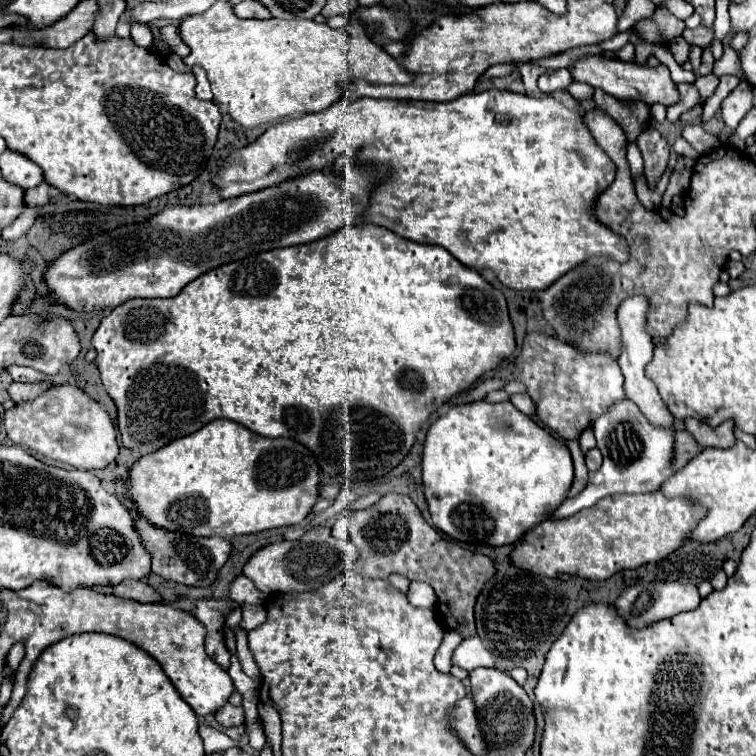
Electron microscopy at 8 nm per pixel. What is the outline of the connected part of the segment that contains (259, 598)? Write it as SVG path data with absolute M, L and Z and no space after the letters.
M238 575L230 587L228 587L228 595L232 601L236 603L262 603L264 601L264 595L256 589L256 585L244 577L244 575Z

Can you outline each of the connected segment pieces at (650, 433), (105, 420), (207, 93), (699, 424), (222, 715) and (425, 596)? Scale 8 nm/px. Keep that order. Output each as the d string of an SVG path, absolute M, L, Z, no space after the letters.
M618 401L592 427L598 449L604 455L604 463L596 473L590 473L590 481L582 493L572 499L564 499L562 505L550 515L550 519L566 519L574 513L592 507L606 495L616 493L652 493L676 473L674 469L674 429L650 425L648 419L632 401Z
M56 385L28 405L14 405L4 415L8 437L30 451L42 453L48 459L68 463L76 469L104 469L118 455L116 429L98 401L88 397L76 385Z
M192 67L192 73L196 77L196 97L198 99L212 99L212 91L210 91L210 83L206 79L206 73L202 67Z
M686 419L684 423L686 423L686 429L696 437L696 441L700 445L726 449L726 447L734 445L734 441L736 441L732 419L724 421L720 427L708 427L704 421L698 421L698 419Z
M226 703L224 707L220 707L216 711L216 721L222 727L238 727L244 723L244 709L242 707L232 707L230 703Z
M412 581L406 595L408 595L412 605L416 605L416 607L430 607L430 609L434 607L434 603L438 599L434 589L428 583L422 583L422 581Z

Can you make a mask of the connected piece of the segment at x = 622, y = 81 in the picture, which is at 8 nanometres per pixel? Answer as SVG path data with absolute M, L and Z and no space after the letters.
M584 55L580 57L574 65L568 67L574 81L582 81L592 85L594 89L602 89L616 99L634 99L634 101L644 101L644 103L664 103L666 107L678 101L678 89L674 81L670 79L670 71L666 65L658 67L648 67L648 65L638 65L638 63L626 63L620 59L606 59L602 55Z

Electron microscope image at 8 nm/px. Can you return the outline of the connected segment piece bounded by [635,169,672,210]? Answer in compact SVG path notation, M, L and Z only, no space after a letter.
M666 169L654 189L650 189L648 185L644 183L644 175L641 175L635 181L637 197L645 208L654 210L661 207L662 196L667 188L671 175L672 171Z

